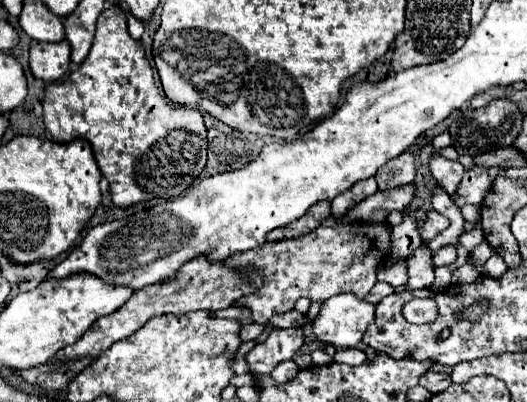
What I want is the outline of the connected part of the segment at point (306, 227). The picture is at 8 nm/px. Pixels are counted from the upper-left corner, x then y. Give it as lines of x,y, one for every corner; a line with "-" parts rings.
316,202
302,218
298,218
298,222
292,222
290,226
272,230
270,234
266,234
266,240
268,242
278,242
278,240
286,240
286,238
296,238
296,236
308,234
314,228
318,228
328,216
330,216
330,202

